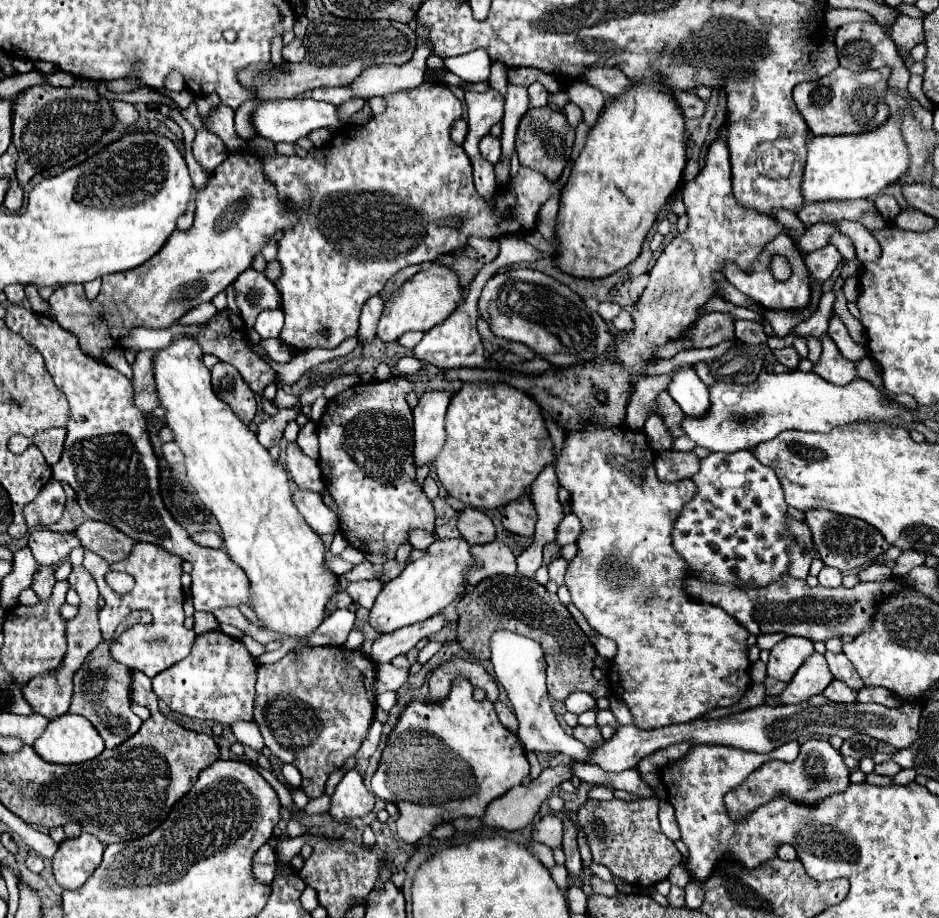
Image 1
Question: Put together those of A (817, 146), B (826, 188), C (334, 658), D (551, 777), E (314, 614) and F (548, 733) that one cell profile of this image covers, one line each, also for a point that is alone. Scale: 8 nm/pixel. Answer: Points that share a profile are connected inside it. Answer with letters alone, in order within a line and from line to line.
A B
C
D
E
F

